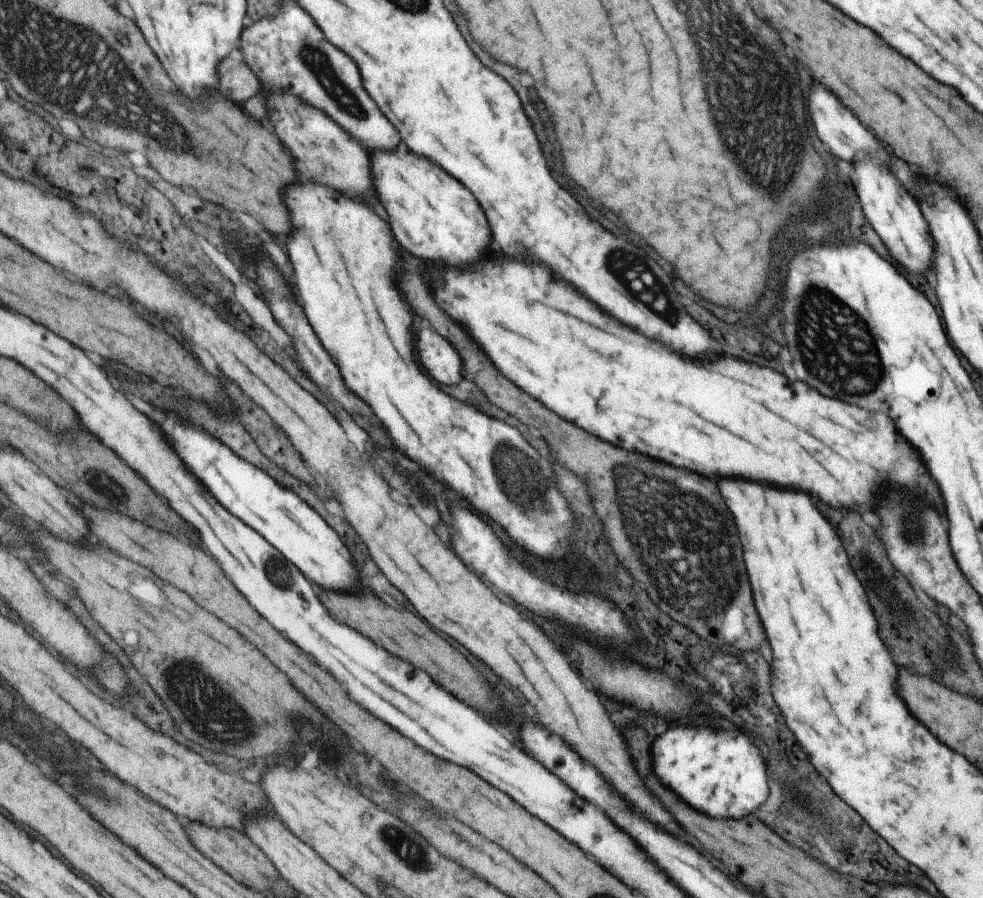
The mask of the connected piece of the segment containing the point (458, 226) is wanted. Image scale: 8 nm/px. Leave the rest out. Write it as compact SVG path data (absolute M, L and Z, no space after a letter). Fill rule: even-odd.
M371 150L371 168L375 168L375 192L401 248L423 260L441 260L449 266L469 264L485 254L489 246L485 216L471 192L453 176L409 150Z

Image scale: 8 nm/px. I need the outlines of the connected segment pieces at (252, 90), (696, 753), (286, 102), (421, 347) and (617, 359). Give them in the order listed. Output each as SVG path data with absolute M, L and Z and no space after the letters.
M231 58L223 59L223 68L219 68L218 86L227 98L235 100L237 104L246 104L259 94L262 82L245 60Z
M677 726L665 730L651 744L655 776L673 792L679 792L691 808L707 812L712 819L738 819L759 808L769 794L763 758L753 738L733 730Z
M277 91L268 96L268 124L273 128L283 146L287 144L287 152L291 152L291 156L295 156L295 160L299 158L299 170L303 180L311 178L313 182L319 184L327 184L333 186L337 190L341 190L345 196L355 198L355 196L363 196L367 198L367 194L373 190L371 180L369 180L369 162L367 156L363 152L363 147L345 130L343 127L331 118L326 112L320 108L308 105L300 96L292 95L291 91Z
M419 330L415 346L421 366L437 384L459 384L461 358L447 340L431 330Z
M491 256L479 260L479 264L471 264L471 268L449 268L433 262L433 266L429 266L427 272L423 272L423 276L431 280L435 290L435 300L443 304L443 312L463 322L463 328L467 328L467 332L471 332L471 336L475 336L475 340L483 344L483 352L491 356L491 362L495 364L495 368L499 368L499 372L503 372L503 376L511 376L511 380L515 380L515 384L519 384L523 392L531 392L535 400L543 400L543 404L547 404L547 408L551 408L551 412L555 412L557 416L563 416L565 420L571 420L571 424L579 424L581 428L587 428L587 432L595 432L595 436L603 436L603 440L611 444L619 444L619 448L627 448L629 452L639 452L639 454L643 452L645 456L655 456L655 460L667 460L667 464L675 464L677 468L687 468L689 472L699 472L701 476L715 480L719 480L721 474L721 478L743 478L743 480L747 478L759 484L771 484L779 488L799 488L801 492L813 492L815 496L819 496L823 504L831 508L849 506L851 510L857 508L871 510L877 498L875 494L879 494L879 490L883 490L883 486L887 484L891 484L891 488L915 490L923 500L927 500L927 504L941 506L939 490L931 480L927 468L919 460L917 450L897 434L893 422L885 412L865 412L855 404L845 404L835 398L825 398L819 392L815 392L815 388L809 388L799 380L791 382L783 374L771 368L749 364L737 358L717 358L717 362L715 360L709 362L709 360L691 360L687 356L681 356L671 348L653 342L633 332L631 328L623 326L615 318L599 312L599 308L595 308L593 302L589 302L585 296L573 290L571 284L553 278L555 274L551 274L551 270L545 264L537 264L535 260L529 258L515 260L511 256Z

